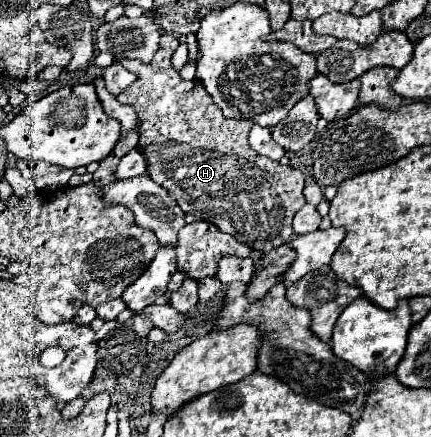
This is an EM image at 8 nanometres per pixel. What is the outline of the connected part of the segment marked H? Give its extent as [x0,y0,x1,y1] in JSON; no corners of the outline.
[115,37,306,253]

